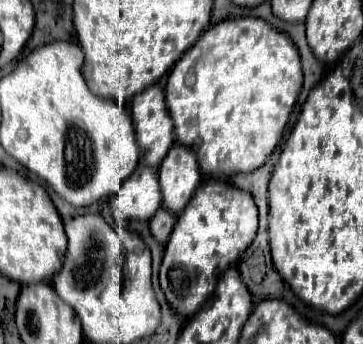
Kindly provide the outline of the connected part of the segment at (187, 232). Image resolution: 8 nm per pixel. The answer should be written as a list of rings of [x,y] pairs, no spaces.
[[[221,180],[203,182],[195,192],[195,198],[191,198],[191,202],[187,204],[187,210],[183,210],[183,214],[177,216],[177,224],[165,248],[159,280],[171,308],[185,318],[193,316],[215,290],[221,274],[241,258],[245,248],[251,244],[255,232],[257,232],[257,210],[251,194],[243,194],[243,190],[235,190],[229,182],[221,182]]]

